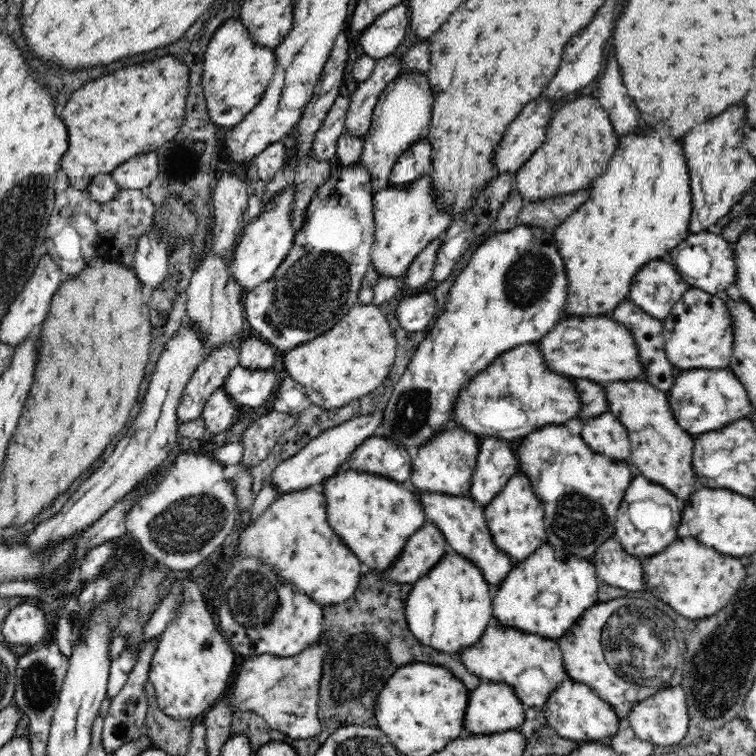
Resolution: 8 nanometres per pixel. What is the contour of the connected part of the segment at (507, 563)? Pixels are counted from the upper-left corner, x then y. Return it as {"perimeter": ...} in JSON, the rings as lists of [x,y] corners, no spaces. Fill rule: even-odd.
{"perimeter":[[[419,492],[418,499],[422,503],[426,522],[434,523],[442,532],[449,550],[462,555],[476,565],[484,575],[492,591],[496,591],[504,580],[509,576],[510,570],[514,568],[516,561],[506,553],[501,552],[492,539],[485,516],[485,505],[472,500],[469,496],[440,494],[438,492]]]}

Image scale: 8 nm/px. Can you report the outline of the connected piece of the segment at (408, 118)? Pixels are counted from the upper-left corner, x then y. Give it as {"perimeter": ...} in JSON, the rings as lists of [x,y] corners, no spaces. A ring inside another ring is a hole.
{"perimeter":[[[400,72],[384,88],[374,107],[370,128],[363,138],[363,151],[359,160],[370,174],[372,193],[376,194],[387,188],[389,174],[398,156],[408,150],[414,142],[427,136],[432,120],[432,104],[434,104],[434,94],[430,88],[427,73]]]}

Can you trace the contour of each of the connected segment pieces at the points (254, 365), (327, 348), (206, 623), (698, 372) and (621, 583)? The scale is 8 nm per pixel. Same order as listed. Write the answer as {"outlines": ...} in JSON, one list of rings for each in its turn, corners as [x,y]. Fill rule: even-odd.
{"outlines":[[[[252,337],[242,341],[239,348],[239,365],[252,371],[272,371],[276,362],[274,349],[268,341],[259,338]]],[[[358,303],[349,312],[350,314],[346,314],[346,318],[342,318],[342,322],[338,322],[332,330],[328,330],[312,341],[302,342],[300,346],[294,346],[292,350],[286,352],[286,355],[282,355],[284,370],[306,389],[309,404],[314,403],[323,409],[346,406],[352,400],[374,392],[386,380],[394,364],[396,338],[386,316],[380,312],[380,308],[372,304]]],[[[189,578],[180,580],[180,582],[183,582],[182,590],[184,592],[180,598],[180,608],[178,608],[174,620],[158,637],[158,646],[156,646],[150,662],[149,681],[151,686],[155,688],[155,697],[163,713],[170,718],[183,721],[198,718],[208,708],[216,705],[226,694],[234,676],[232,670],[234,670],[236,652],[224,638],[219,626],[216,626],[210,612],[206,609],[198,583]]],[[[690,369],[677,371],[670,390],[670,404],[678,425],[694,438],[706,432],[722,429],[731,422],[754,414],[754,406],[743,384],[730,370]],[[728,396],[728,398],[722,398]]],[[[613,537],[598,546],[592,561],[598,572],[598,580],[616,588],[644,590],[644,572],[639,557],[628,554]]]]}

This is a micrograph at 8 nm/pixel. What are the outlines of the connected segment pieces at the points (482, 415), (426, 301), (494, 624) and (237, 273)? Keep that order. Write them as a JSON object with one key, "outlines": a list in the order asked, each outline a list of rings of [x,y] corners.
{"outlines":[[[[526,343],[502,352],[490,367],[470,378],[454,404],[452,423],[460,422],[468,432],[478,436],[510,441],[524,438],[543,426],[564,424],[576,418],[578,410],[580,396],[574,384],[546,366],[537,344]]],[[[424,292],[413,296],[400,296],[400,304],[396,310],[401,328],[408,332],[426,330],[436,314],[436,299],[432,293]]],[[[493,616],[482,638],[470,648],[462,650],[464,666],[483,682],[504,682],[514,689],[515,695],[528,707],[543,707],[550,694],[566,680],[563,654],[556,639],[542,638],[514,628],[503,627]]],[[[288,185],[276,196],[274,206],[270,210],[262,210],[256,218],[250,220],[244,227],[243,233],[234,247],[231,263],[227,266],[231,277],[241,287],[242,294],[244,292],[250,293],[250,290],[256,288],[259,284],[270,280],[274,271],[290,252],[296,234],[293,231],[291,221],[293,202],[294,187]]]]}

